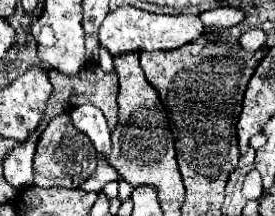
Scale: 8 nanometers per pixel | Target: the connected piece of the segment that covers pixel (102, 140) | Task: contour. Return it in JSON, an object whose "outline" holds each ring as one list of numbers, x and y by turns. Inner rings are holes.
{"outline":[[84,104,84,106,76,106,70,110,70,118,74,122,74,126,78,130,82,130,84,134,90,136,94,148,98,152,104,154,104,158,108,158,110,154,110,130,106,126,106,118,104,114,92,106,92,104]]}

